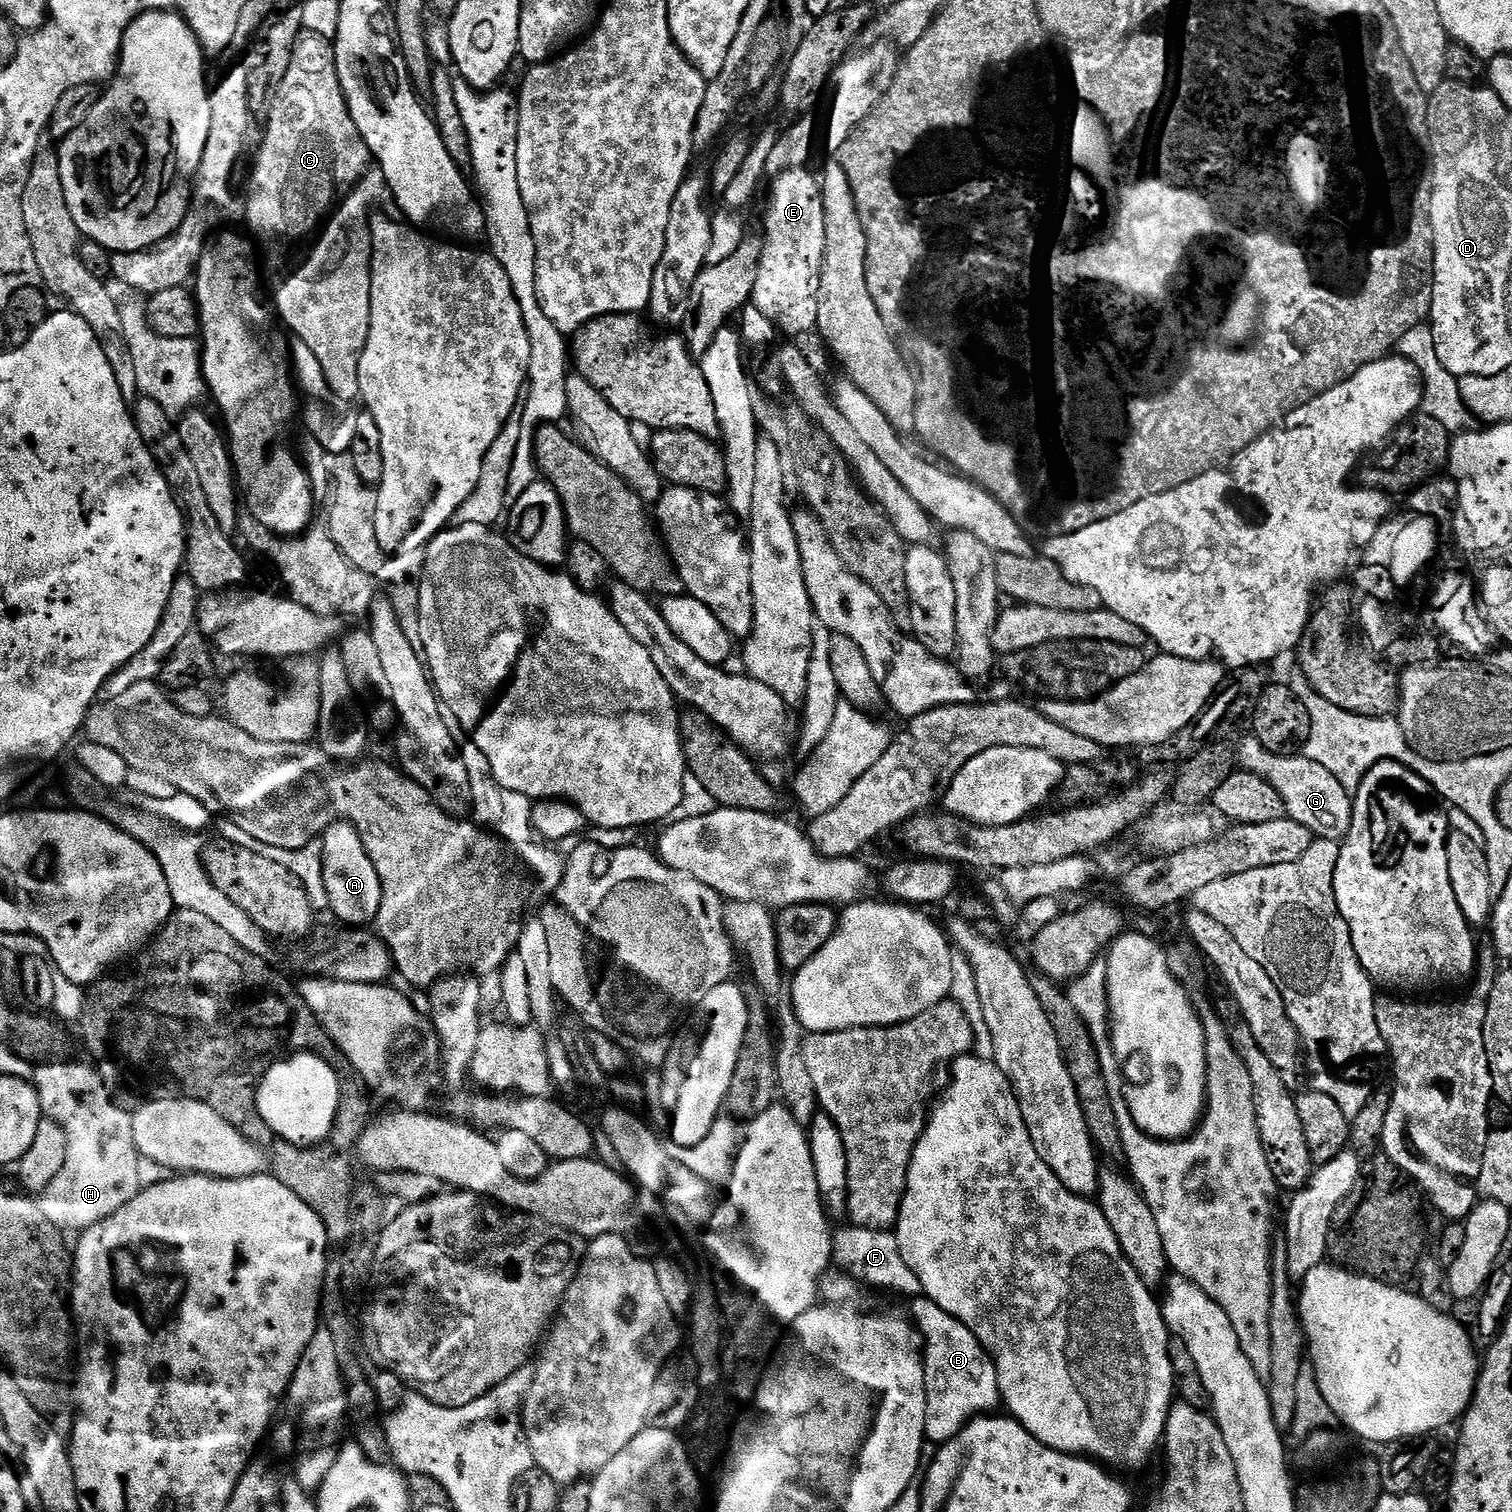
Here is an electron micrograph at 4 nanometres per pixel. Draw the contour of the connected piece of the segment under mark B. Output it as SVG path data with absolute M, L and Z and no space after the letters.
M927 1298L913 1299L911 1319L914 1321L916 1330L922 1341L924 1353L924 1373L926 1374L926 1430L925 1441L929 1445L939 1446L950 1442L964 1429L964 1425L970 1420L976 1419L993 1411L995 1404L1001 1403L1000 1387L998 1386L998 1374L994 1362L989 1358L988 1352L974 1338L972 1331L958 1318L946 1314L939 1304Z

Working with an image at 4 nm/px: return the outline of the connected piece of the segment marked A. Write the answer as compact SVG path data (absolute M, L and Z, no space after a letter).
M337 822L335 824L331 824L327 830L324 832L322 837L322 845L324 844L324 849L320 852L320 876L324 879L324 892L328 895L328 908L333 912L334 915L337 916L338 919L341 920L341 925L344 926L368 926L375 921L376 915L378 914L378 910L382 906L382 882L378 878L378 870L374 870L374 862L370 862L370 854L366 854L366 846L362 842L362 838L358 834L356 830L354 830L354 826L347 822Z

